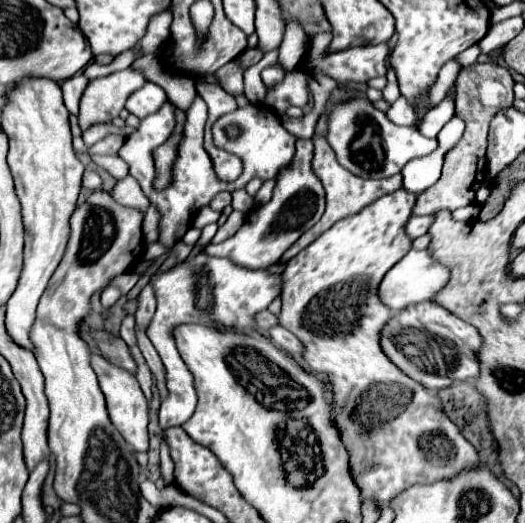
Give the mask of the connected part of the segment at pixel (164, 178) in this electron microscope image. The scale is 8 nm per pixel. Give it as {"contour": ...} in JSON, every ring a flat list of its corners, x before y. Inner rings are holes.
{"contour":[[177,111,177,113,181,113,181,117,177,119,175,133,153,152,153,160,156,168,156,177,153,186,157,190,164,189,171,183,171,171,175,149,177,149,177,137,181,137,181,125,183,125,183,119,185,119,185,111]]}

